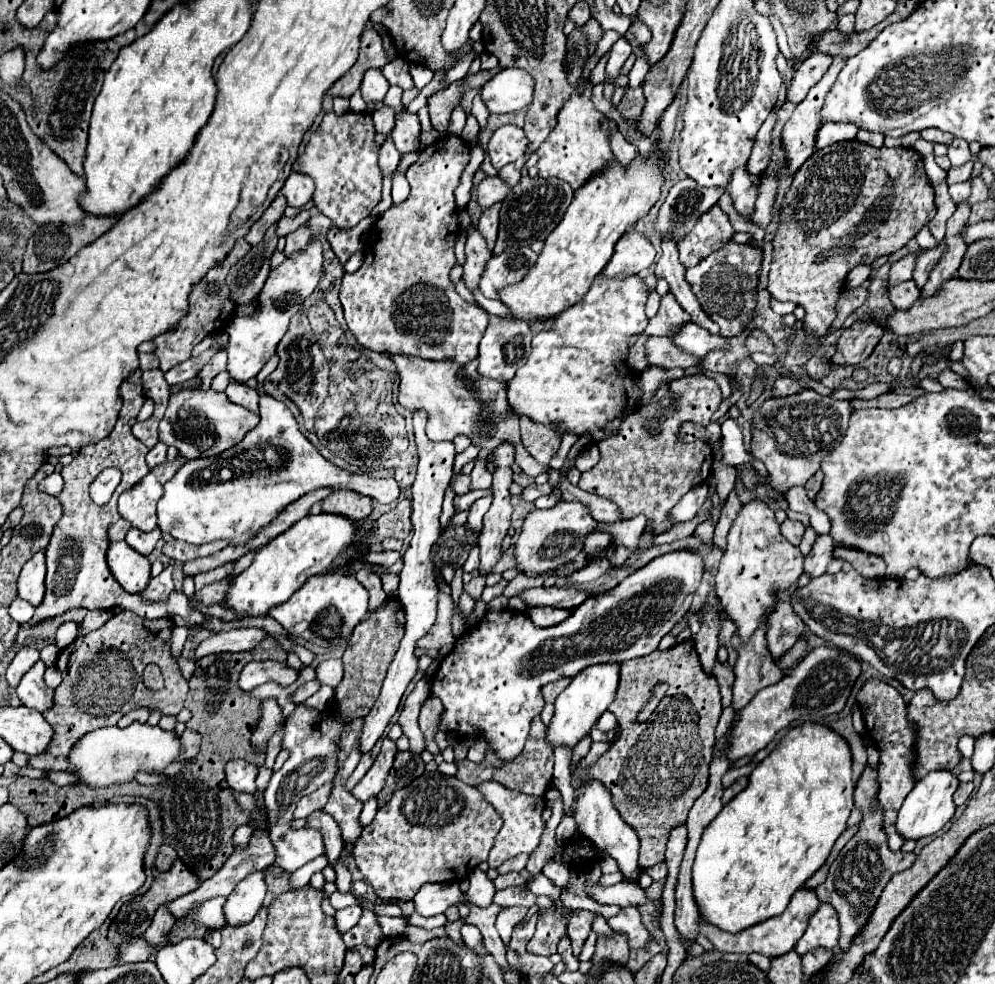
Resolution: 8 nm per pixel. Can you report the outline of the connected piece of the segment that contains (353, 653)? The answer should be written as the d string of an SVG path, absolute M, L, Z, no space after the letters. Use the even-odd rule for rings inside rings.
M388 599L374 615L366 617L362 623L356 625L354 633L348 639L348 647L342 655L344 663L344 677L334 689L334 699L336 699L336 713L344 719L356 719L364 717L374 701L380 695L382 681L386 677L386 671L390 667L390 661L394 659L394 653L398 651L398 645L402 641L404 633L404 611L398 599Z

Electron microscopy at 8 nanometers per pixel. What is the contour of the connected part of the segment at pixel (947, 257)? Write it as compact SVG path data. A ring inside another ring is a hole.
M962 201L962 203L956 205L956 213L948 219L946 237L944 237L946 251L942 253L938 265L934 265L934 269L930 271L930 279L922 287L922 295L920 297L934 295L944 281L948 281L948 279L952 279L952 275L956 275L956 271L958 271L958 267L962 263L962 257L966 253L966 247L968 247L966 241L962 241L962 229L968 223L970 209L972 209L970 203Z

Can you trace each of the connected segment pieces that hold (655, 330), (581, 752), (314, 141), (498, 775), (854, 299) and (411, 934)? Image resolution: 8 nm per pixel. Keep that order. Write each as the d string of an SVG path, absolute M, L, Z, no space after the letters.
M668 293L668 295L662 297L658 315L648 321L648 327L643 333L630 337L628 343L630 346L634 345L643 334L656 335L656 337L672 337L674 329L678 329L678 325L686 325L686 321L690 321L690 315Z
M584 737L572 751L572 759L570 759L570 771L574 771L574 765L578 763L578 759L586 757L586 753L590 751L590 745L592 745L592 739L590 737Z
M328 111L312 133L306 149L292 165L292 171L310 175L316 183L314 205L322 215L326 215L338 229L352 229L358 221L370 215L370 211L380 201L382 175L378 169L380 147L374 141L374 121L370 113L336 115Z
M534 717L532 727L530 727L530 735L528 741L524 745L524 751L514 759L514 761L500 761L494 751L488 746L487 754L482 763L472 763L468 759L456 763L458 765L458 773L456 777L460 781L464 781L466 785L480 785L480 781L498 781L500 785L518 791L518 793L528 793L528 795L544 795L546 789L550 787L552 781L552 765L554 765L554 753L552 747L546 743L546 725L542 723L540 717Z
M863 287L848 289L839 299L836 306L836 319L832 323L828 334L840 329L845 320L860 306L863 305L868 295L868 291Z
M406 927L404 929L404 937L408 941L414 941L414 943L426 943L428 939L434 939L438 935L444 935L444 929L434 929L434 931L428 931L428 929L422 929L422 927Z

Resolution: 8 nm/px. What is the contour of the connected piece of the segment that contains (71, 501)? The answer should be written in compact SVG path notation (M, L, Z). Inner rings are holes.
M124 381L120 387L120 395L122 395L122 409L120 409L120 417L116 427L112 429L112 433L90 445L90 447L82 447L78 451L78 457L74 457L74 461L66 467L62 467L62 477L64 477L64 491L60 493L58 501L64 507L64 515L58 521L58 525L54 527L54 533L50 537L50 543L46 547L46 565L48 565L48 573L46 573L46 595L42 599L42 603L36 607L34 617L30 619L30 625L38 625L46 619L52 619L56 615L62 615L70 609L112 609L112 607L122 607L128 611L134 611L140 617L146 619L160 619L160 617L170 617L172 613L180 613L182 617L188 617L192 613L188 599L180 593L180 591L172 591L166 599L158 599L158 601L146 601L142 595L130 595L126 593L120 583L112 577L108 565L106 565L106 549L108 549L108 537L106 531L108 527L120 519L120 513L116 509L116 501L118 499L110 499L106 505L96 505L92 503L90 495L88 495L88 487L94 481L94 477L106 469L106 467L116 467L122 471L122 483L116 489L116 497L134 487L150 469L146 467L146 453L148 447L144 443L140 443L132 431L130 431L130 419L138 415L138 411L144 405L144 391L138 385L132 385L130 381Z

